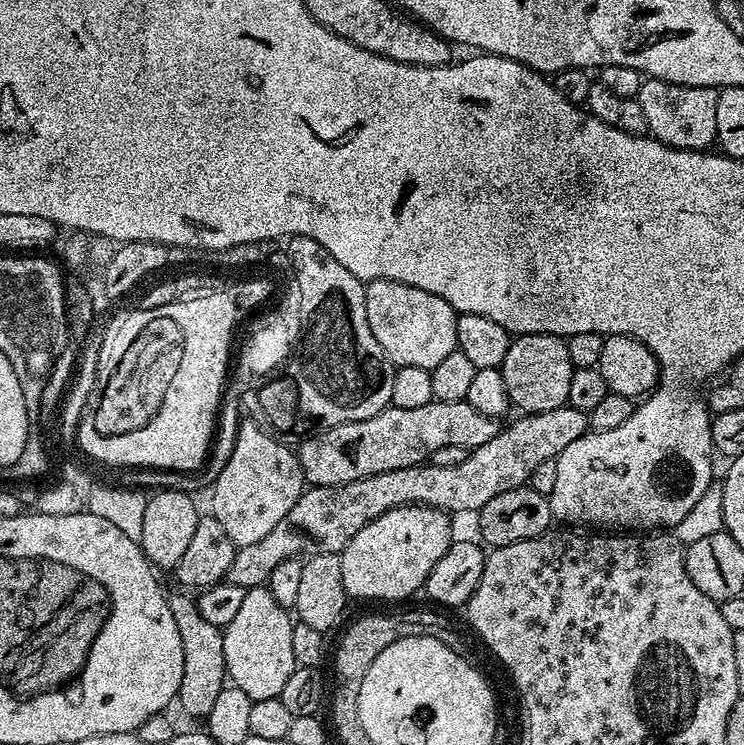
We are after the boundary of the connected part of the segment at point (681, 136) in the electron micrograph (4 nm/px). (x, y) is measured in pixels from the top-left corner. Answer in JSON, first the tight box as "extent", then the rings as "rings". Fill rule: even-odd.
{"extent":[635,78,720,152],"rings":[[[645,78],[635,96],[642,106],[652,139],[678,150],[703,152],[716,144],[720,92],[706,86],[682,86],[665,80]]]}

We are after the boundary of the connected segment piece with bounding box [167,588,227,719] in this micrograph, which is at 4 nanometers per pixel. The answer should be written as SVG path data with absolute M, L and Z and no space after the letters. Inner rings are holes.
M174 588L174 591L169 591L167 597L170 614L174 617L179 637L182 640L183 676L176 700L188 715L203 719L208 716L215 699L226 686L223 629L207 622L198 614L193 597L185 589Z

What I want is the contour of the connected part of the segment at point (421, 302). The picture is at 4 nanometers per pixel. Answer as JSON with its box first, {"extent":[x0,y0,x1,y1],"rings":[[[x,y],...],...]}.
{"extent":[366,280,458,370],"rings":[[[393,280],[367,281],[366,322],[370,322],[370,334],[378,338],[396,368],[418,366],[431,370],[446,358],[446,354],[457,351],[456,318],[458,313],[438,294],[418,290],[418,286],[406,286]]]}

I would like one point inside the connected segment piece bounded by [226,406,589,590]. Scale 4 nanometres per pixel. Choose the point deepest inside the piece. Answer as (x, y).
(324, 519)

